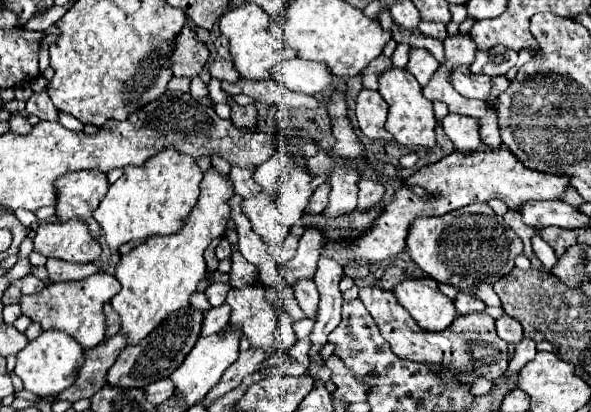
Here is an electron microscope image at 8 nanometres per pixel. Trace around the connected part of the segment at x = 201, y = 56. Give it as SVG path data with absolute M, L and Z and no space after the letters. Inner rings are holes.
M183 28L177 36L173 54L171 54L171 70L175 76L199 76L201 70L207 66L209 50L207 46L195 36L193 30Z

